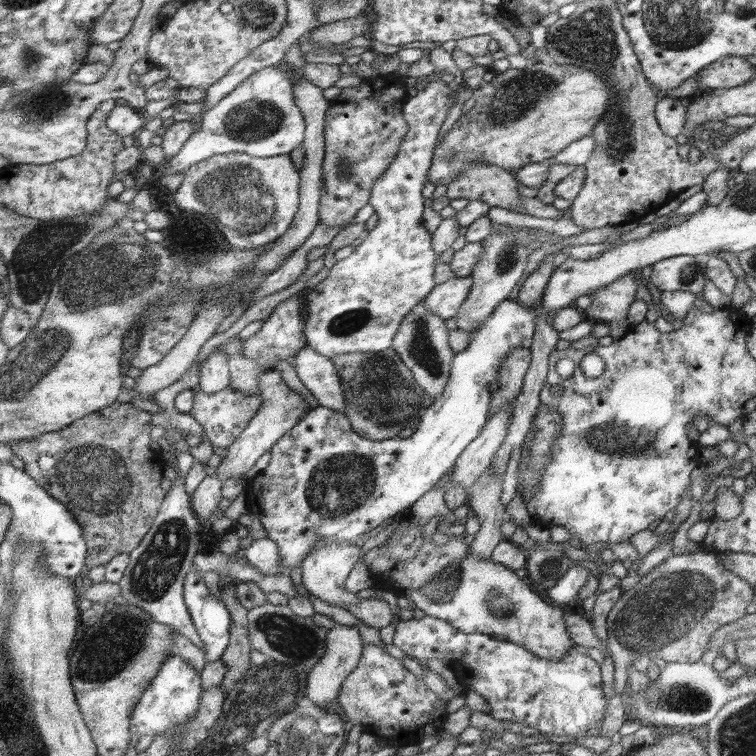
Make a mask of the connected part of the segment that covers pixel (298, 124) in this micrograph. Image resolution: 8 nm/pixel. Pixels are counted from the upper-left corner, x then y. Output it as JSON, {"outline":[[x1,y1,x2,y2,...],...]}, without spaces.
{"outline":[[278,66,267,67,244,80,228,97,210,108,200,130,192,133,186,144,172,159,167,159,163,176,179,174,185,168,207,158,230,153,246,153,256,158,287,155,303,144,306,120,295,103,294,84]]}

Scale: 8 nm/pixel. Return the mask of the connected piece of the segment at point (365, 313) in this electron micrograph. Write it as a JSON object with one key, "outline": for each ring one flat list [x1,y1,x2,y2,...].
{"outline":[[440,73,430,74,426,76,426,79,430,79,430,82,414,98,408,98,408,101,404,103,403,117,408,123,408,134,401,142,395,162,372,186,369,203,374,207,375,215,379,218,378,224,369,231,360,245,355,246,351,255,332,266,324,280,306,290,304,305,307,314,304,334,307,346,326,358,332,359,338,354,350,354,350,352,379,353,390,349,404,318,435,289,434,266,438,260,438,254,435,254,434,241,430,244,430,234,426,232,424,226,420,226,425,208,425,200,420,192,428,182,436,138,452,107,454,90,450,90,448,84,442,82]]}

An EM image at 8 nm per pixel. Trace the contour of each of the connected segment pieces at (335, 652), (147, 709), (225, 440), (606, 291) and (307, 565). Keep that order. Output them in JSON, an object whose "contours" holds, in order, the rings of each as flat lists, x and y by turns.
{"contours":[[[336,624,327,633,327,639,322,659,314,665,314,668,306,672,308,674,308,686,306,697,316,706,333,708,344,681,354,672,358,661,363,655,365,644,360,637,358,627]],[[178,653,164,658,158,676,152,679,151,685,144,691,131,714,131,736,150,733,158,736,165,734,167,730,175,730,179,724,187,722,197,712,204,692,200,673,196,668,192,668]],[[228,385,224,390,215,393,207,393,200,388,194,389,194,404,187,412,202,424,207,440,213,445,226,449,239,438,240,433,250,424,251,418,261,407,260,397,246,396,243,392,237,391,232,385]],[[625,274,623,277,616,279,614,282,593,290,589,295,592,299,590,306,582,310,587,319,594,322,622,322,626,318,626,314,630,312,631,305,634,304,636,299,636,290,638,290,638,282,636,277,630,274]],[[318,541,308,558,300,565,302,571,302,591,310,593,314,598,327,602,330,606,344,609,344,605,358,605,360,598,354,592,345,588,346,579,359,560,361,549,357,545,348,543,322,543]]]}

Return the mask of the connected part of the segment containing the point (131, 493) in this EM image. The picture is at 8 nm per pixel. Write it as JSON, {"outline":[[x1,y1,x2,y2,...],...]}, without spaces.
{"outline":[[116,402,95,413,83,416,70,426,37,437,10,441,14,457,24,462,23,468,44,490,52,494,72,511,76,522,82,526,88,545,88,569,106,565,118,554,130,555,141,544,155,524,166,492,160,488,162,466,150,448,150,414,135,408,131,403]]}

